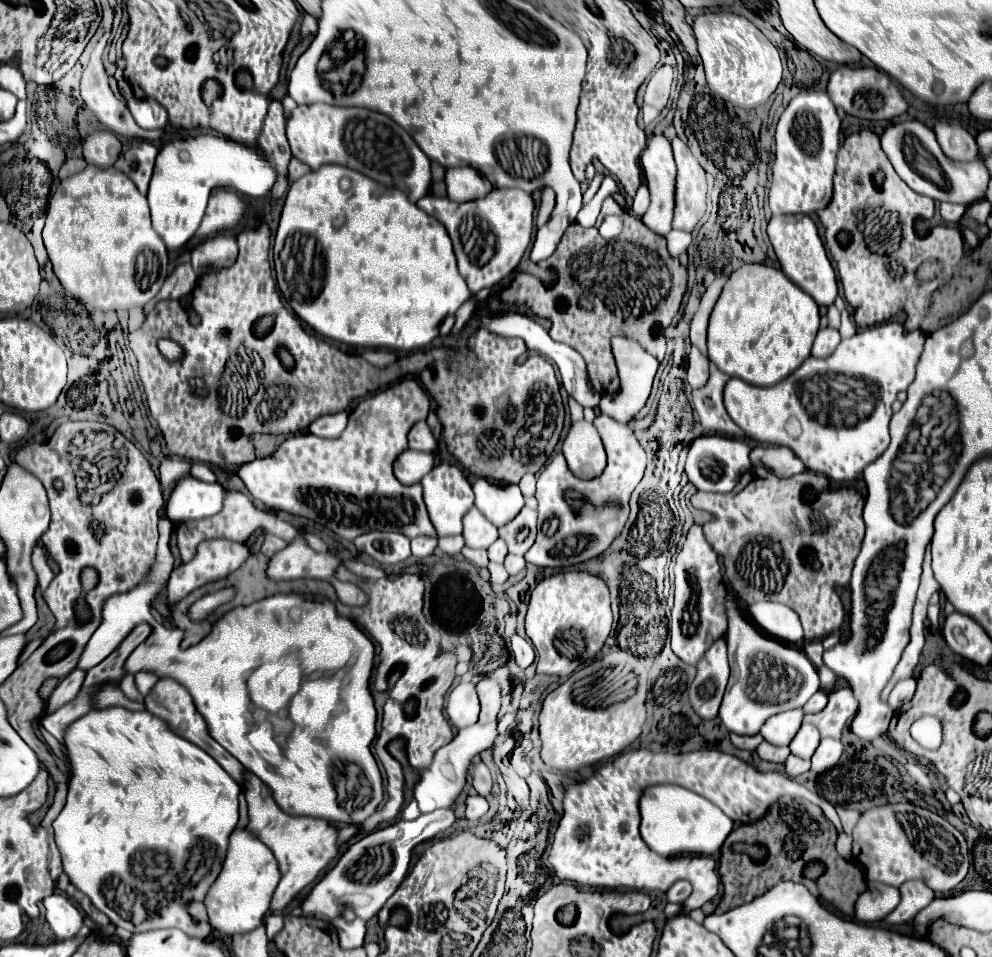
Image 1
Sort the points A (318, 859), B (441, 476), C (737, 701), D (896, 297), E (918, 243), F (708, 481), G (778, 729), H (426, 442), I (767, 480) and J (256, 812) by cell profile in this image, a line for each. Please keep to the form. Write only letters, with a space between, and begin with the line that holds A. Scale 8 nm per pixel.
A J
B
C
D E
F
G
H
I

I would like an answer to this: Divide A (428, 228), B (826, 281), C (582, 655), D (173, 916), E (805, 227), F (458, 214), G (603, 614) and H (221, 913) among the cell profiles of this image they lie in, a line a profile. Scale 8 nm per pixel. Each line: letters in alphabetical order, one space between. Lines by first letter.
A
B E
C G
D
F
H

